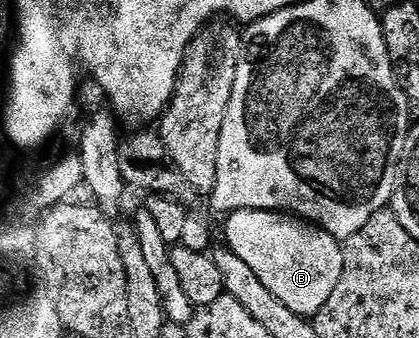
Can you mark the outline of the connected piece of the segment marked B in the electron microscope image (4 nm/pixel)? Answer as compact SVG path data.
M234 211L225 223L225 239L230 251L243 257L255 277L291 309L291 313L299 313L306 317L316 317L319 309L327 305L327 297L335 293L335 285L339 285L339 277L343 277L342 244L331 233L306 220L296 218L280 211Z

